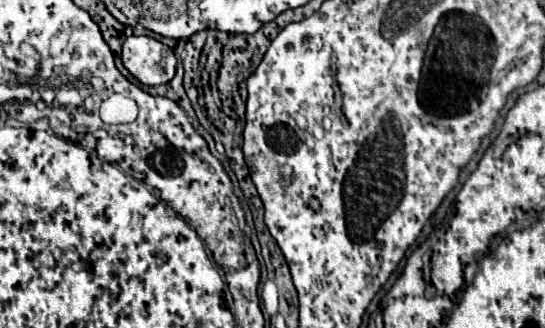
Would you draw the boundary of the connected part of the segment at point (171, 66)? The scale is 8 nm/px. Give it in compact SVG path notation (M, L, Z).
M127 37L121 59L127 71L143 85L163 85L175 75L177 59L173 51L153 37Z

